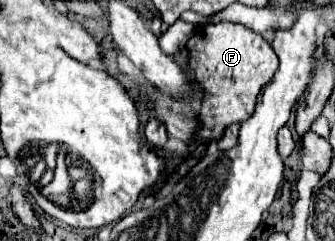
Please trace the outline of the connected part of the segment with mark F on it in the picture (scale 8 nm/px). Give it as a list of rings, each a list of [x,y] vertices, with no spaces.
[[[232,21],[204,25],[190,37],[188,51],[192,55],[192,73],[200,87],[200,121],[194,137],[198,143],[208,145],[218,141],[228,125],[242,123],[252,115],[256,95],[272,79],[278,57],[260,33]]]

